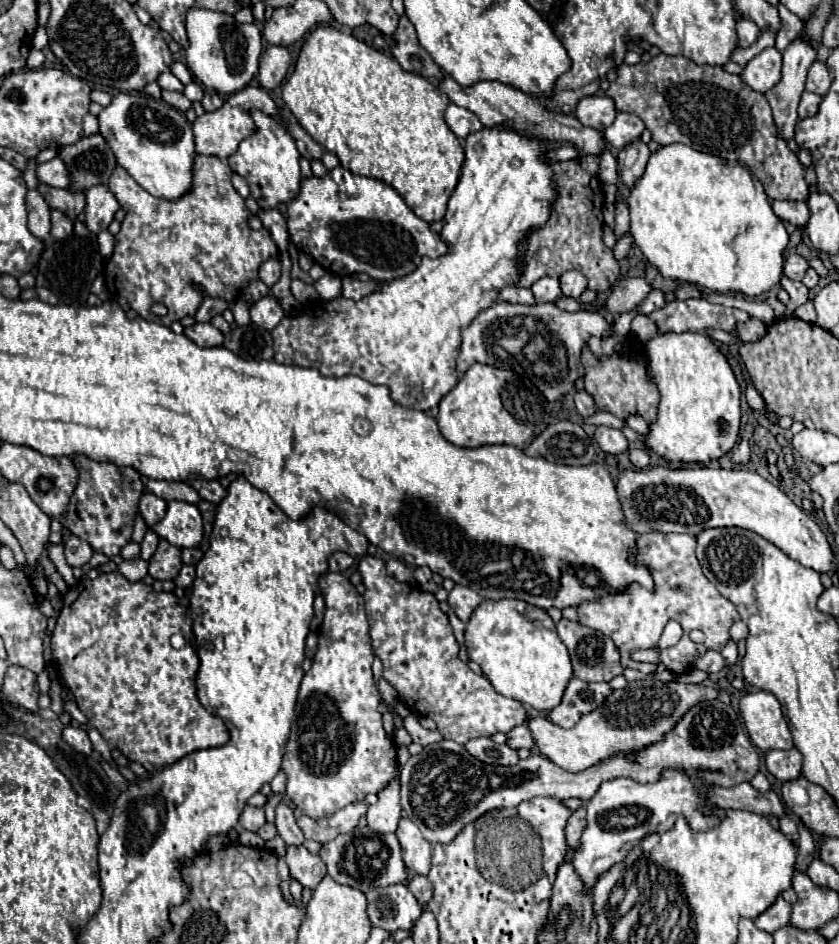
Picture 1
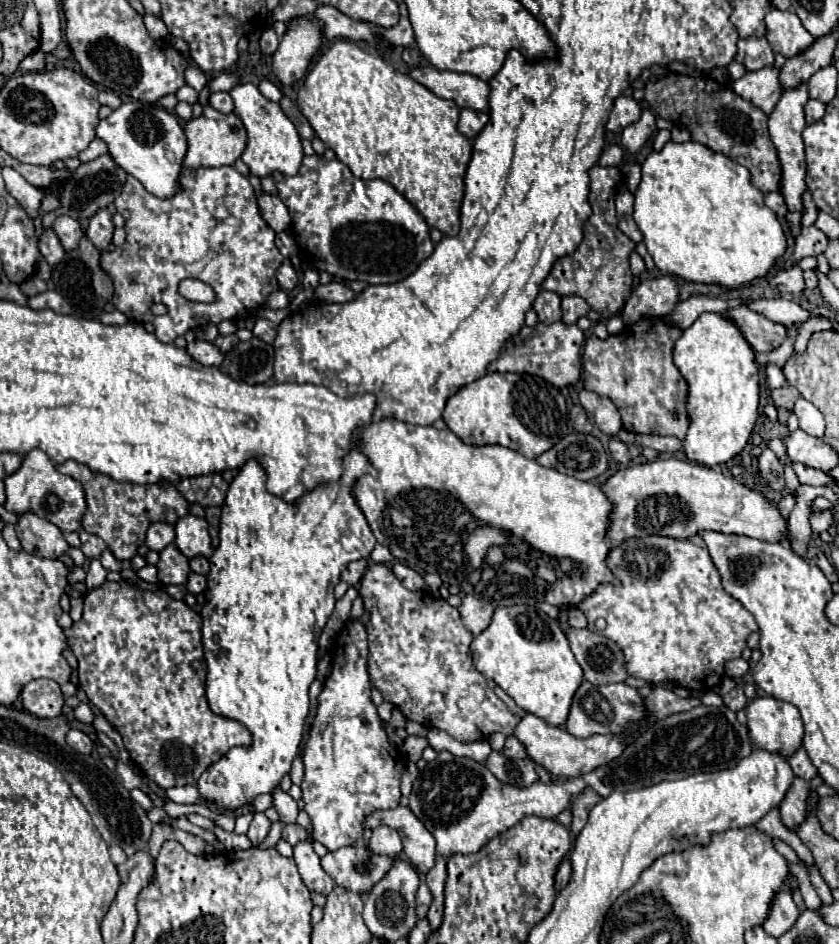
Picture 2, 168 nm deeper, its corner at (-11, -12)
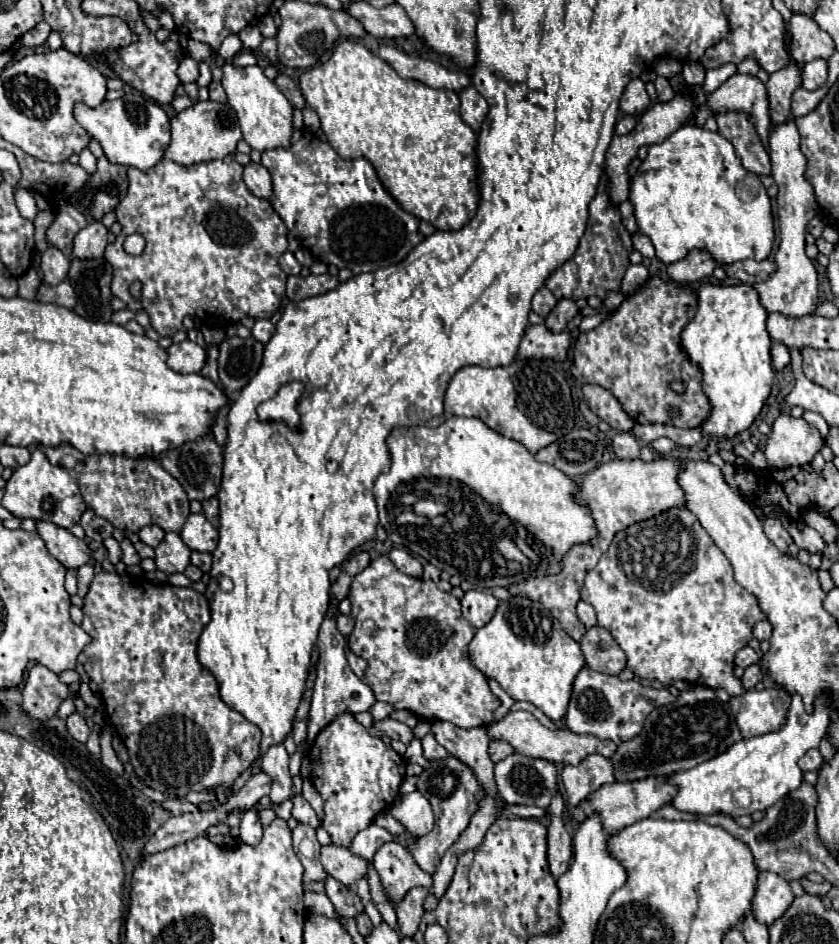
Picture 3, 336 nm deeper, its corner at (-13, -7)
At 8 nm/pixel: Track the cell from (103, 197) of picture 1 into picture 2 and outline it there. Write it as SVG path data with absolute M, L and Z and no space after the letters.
M101 209L91 217L91 223L87 227L87 237L99 251L105 251L109 247L109 243L111 243L113 229L115 227L111 223L109 209Z

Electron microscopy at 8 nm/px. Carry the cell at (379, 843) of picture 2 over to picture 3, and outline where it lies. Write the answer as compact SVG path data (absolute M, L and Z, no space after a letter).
M371 824L371 826L367 826L365 830L361 830L361 832L355 836L355 840L353 840L353 844L351 844L349 850L355 852L357 856L363 856L363 858L371 860L371 858L375 856L375 852L377 852L383 844L393 842L393 840L395 840L395 836L393 836L389 830L385 830L385 828L377 826L377 824Z

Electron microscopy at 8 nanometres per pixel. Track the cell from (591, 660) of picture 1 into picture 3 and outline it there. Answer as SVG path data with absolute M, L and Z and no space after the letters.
M587 628L579 644L585 654L585 662L591 670L603 674L619 674L621 670L625 670L625 652L605 628Z

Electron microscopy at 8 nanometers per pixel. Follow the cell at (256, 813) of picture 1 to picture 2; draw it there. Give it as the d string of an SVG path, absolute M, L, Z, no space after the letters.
M255 813L255 815L253 815L253 821L251 821L251 825L249 825L247 837L249 837L249 841L251 841L253 845L259 845L259 843L267 837L269 829L271 829L271 821L265 817L265 813Z

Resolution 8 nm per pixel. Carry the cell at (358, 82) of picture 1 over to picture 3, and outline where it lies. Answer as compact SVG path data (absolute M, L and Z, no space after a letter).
M355 40L337 44L333 56L299 78L307 104L317 112L321 130L329 144L345 160L365 156L377 170L391 196L413 216L433 224L437 230L463 228L477 210L477 172L475 172L475 132L459 116L459 94L451 90L433 90L419 80L401 78L387 62L371 54Z

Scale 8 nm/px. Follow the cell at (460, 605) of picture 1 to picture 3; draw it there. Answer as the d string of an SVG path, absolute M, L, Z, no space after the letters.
M469 590L465 592L463 600L461 600L461 610L465 620L473 626L473 628L483 628L495 614L497 608L497 600L493 594L485 594L479 590Z

